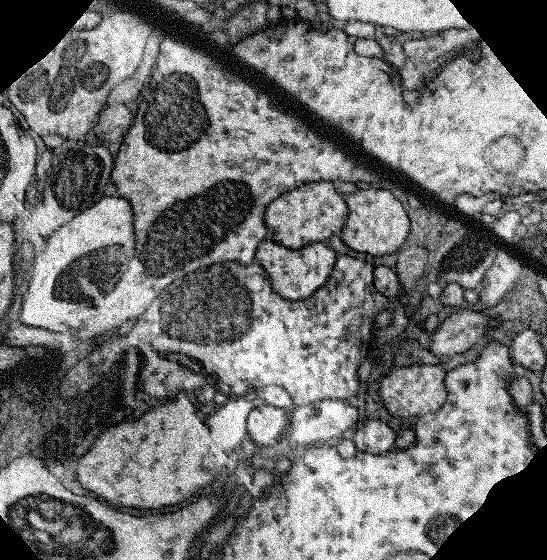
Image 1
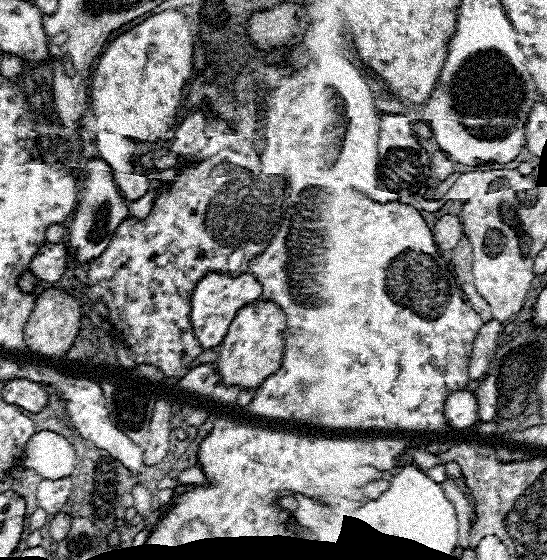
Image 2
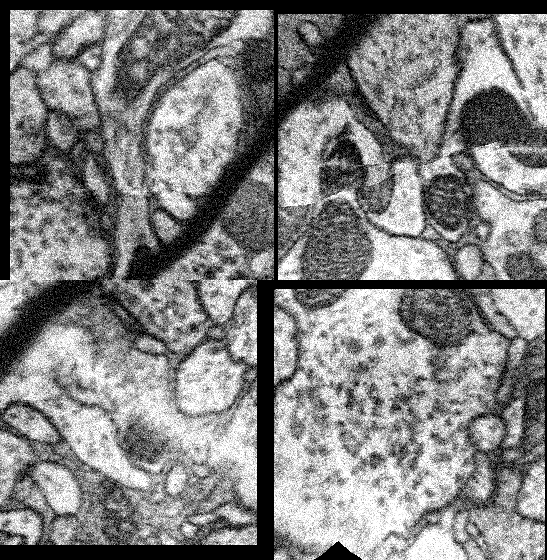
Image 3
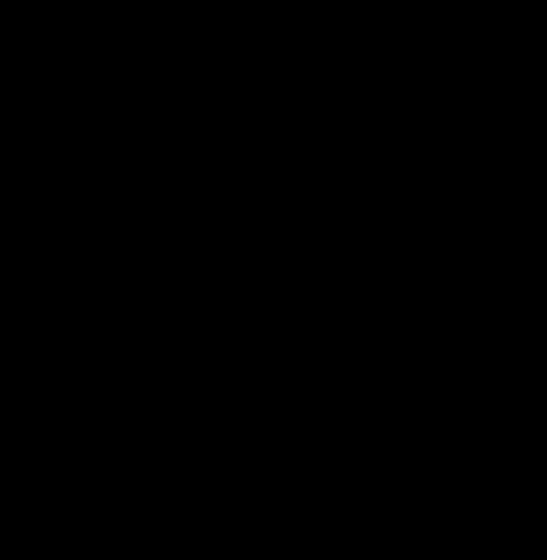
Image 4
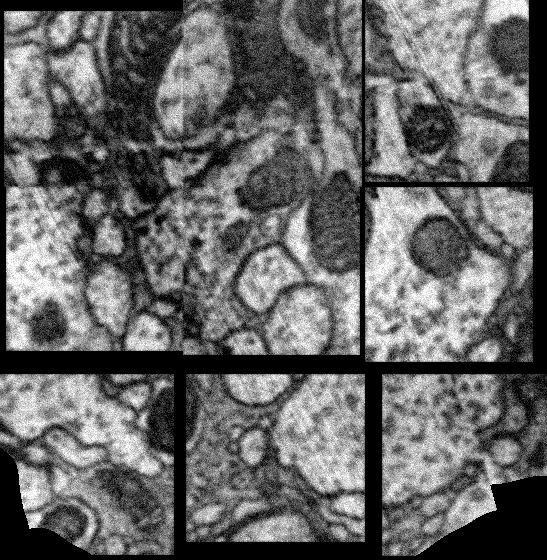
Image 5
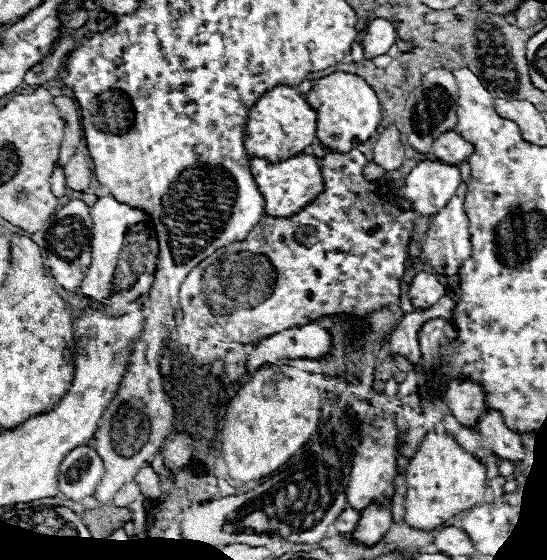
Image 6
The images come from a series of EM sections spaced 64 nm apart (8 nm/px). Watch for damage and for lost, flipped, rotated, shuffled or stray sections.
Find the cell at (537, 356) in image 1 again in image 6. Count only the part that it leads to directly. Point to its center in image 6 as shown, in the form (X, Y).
(531, 123)

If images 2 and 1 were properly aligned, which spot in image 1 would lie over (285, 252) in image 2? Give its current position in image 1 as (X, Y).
(220, 245)

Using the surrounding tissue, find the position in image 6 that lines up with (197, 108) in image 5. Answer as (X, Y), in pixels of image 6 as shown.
(278, 388)

